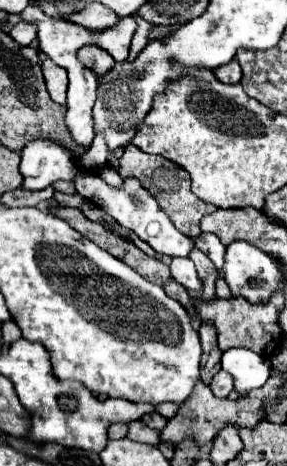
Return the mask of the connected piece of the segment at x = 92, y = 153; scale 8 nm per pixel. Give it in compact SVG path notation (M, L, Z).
M95 135L91 147L81 157L81 165L85 169L91 169L93 165L103 165L107 161L107 155L109 155L109 149L105 145L105 139L101 135Z

